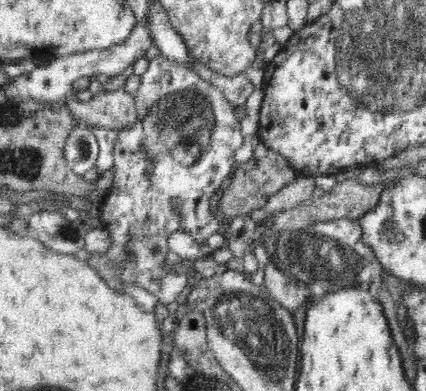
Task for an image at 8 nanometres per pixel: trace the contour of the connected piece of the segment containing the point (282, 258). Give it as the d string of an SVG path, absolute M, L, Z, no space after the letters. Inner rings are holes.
M340 218L298 231L285 230L274 234L277 241L271 253L272 261L286 277L295 282L306 282L313 300L318 301L326 292L358 286L361 279L370 284L379 281L380 286L384 282L381 264L374 251L362 243L362 227L356 224L356 220Z

